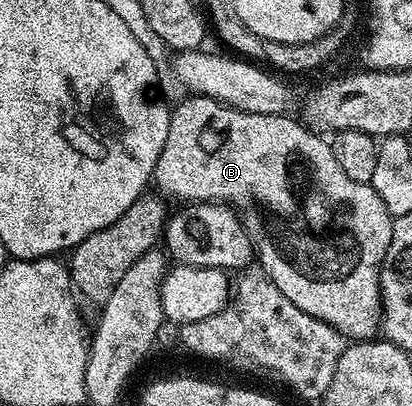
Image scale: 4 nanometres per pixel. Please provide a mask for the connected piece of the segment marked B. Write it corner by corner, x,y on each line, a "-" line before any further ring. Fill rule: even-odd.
190,95
187,101
176,104
170,111
168,123
168,139
164,139
164,151
160,151
160,159
154,168
153,184
158,184
157,192
163,198
175,197
181,203
221,203
229,205
242,219
242,228
250,236
254,246
257,264
262,264
261,272
270,278
272,284
285,295
300,311
328,323
343,338
364,341
373,338
379,332
382,320
382,292
378,286
378,271
388,251
388,243
392,239
394,226
390,213
380,203
380,195
369,183
348,179
344,171
340,171
340,163
336,163
334,146
325,136
319,135
313,128
307,127
301,120
293,121
290,115
281,113
249,113
233,109
222,101
201,95

